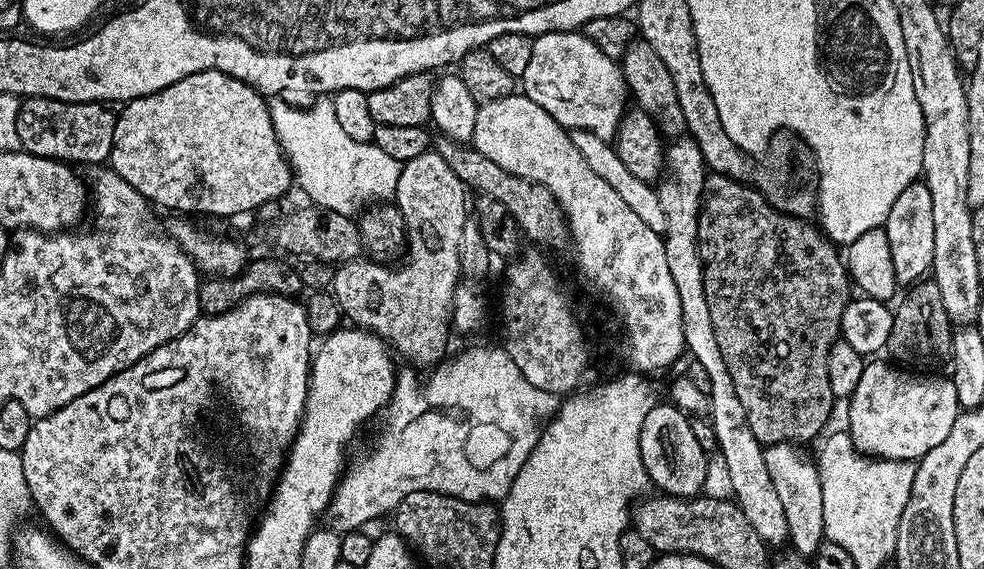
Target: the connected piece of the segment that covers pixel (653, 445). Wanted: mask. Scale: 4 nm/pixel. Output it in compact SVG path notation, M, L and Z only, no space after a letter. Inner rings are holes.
M661 402L646 414L646 422L642 422L640 449L648 479L660 487L657 489L661 493L691 498L703 489L700 487L708 476L709 457L702 446L698 446L698 438L694 438L691 419L687 415L684 417L674 405Z

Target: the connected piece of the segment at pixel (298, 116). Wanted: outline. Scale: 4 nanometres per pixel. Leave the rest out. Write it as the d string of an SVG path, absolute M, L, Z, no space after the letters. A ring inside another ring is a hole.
M287 99L268 100L274 134L278 134L278 142L292 169L295 183L298 188L300 184L315 207L355 217L365 206L388 202L395 197L401 161L378 150L375 142L356 140L342 131L331 99L313 99L316 101L312 108L295 108L284 100Z

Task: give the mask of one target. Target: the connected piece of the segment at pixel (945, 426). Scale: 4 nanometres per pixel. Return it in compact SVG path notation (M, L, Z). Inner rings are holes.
M872 358L862 370L862 378L854 388L854 394L846 401L848 407L848 425L846 431L852 437L852 445L866 456L882 460L911 460L919 462L934 446L946 442L946 434L954 427L954 422L961 414L958 402L958 390L947 375L917 374L900 366L893 366L887 359Z

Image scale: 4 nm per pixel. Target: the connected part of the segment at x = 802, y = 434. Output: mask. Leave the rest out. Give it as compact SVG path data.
M708 174L704 178L704 196L700 200L700 213L698 214L698 238L696 241L700 243L700 261L702 262L702 270L704 271L704 285L706 286L706 306L710 306L710 322L714 326L714 338L718 338L718 347L722 349L722 362L726 362L726 370L730 370L730 378L734 381L734 390L738 393L738 399L742 402L742 410L746 410L746 422L750 422L750 431L754 433L754 438L758 438L761 446L770 444L795 444L804 446L807 440L812 440L824 427L828 424L828 419L832 416L832 404L834 405L834 397L830 390L830 370L828 369L828 355L830 354L830 346L835 340L841 339L840 323L842 322L842 314L846 310L850 299L850 277L846 271L845 261L838 253L837 245L833 244L823 231L815 223L809 222L807 219L798 216L789 216L787 212L779 212L769 200L761 194L760 189L743 181L735 180L733 176L722 176L719 174Z

